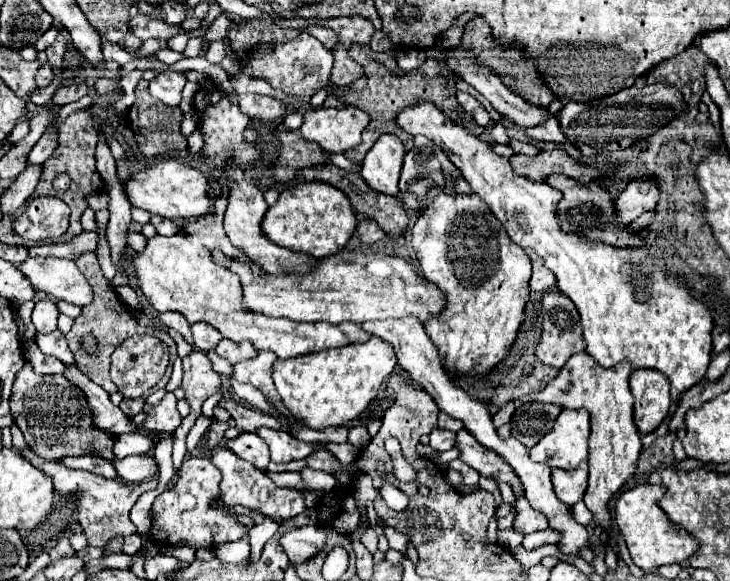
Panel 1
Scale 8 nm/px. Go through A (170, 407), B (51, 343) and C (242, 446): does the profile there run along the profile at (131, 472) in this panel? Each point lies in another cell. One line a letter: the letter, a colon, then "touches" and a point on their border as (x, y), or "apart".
A: apart
B: apart
C: apart

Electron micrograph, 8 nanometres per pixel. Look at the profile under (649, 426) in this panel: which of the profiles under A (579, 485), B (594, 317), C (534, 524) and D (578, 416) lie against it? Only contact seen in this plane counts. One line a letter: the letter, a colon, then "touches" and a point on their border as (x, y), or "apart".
A: apart
B: touches (659, 373)
C: apart
D: apart

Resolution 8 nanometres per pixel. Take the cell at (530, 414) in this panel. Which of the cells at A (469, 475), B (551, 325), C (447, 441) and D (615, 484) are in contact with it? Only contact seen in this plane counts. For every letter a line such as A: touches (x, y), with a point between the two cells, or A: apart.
A: apart
B: apart
C: apart
D: touches (545, 403)

